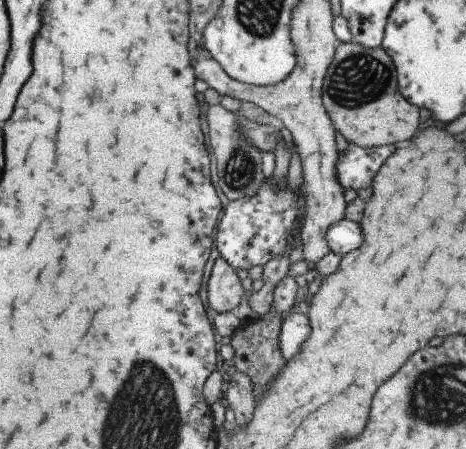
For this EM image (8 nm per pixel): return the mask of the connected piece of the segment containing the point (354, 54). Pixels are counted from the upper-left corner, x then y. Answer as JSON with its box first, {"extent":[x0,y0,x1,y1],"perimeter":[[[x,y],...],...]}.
{"extent":[322,40,420,147],"perimeter":[[[353,40],[340,42],[325,72],[322,100],[335,130],[341,132],[348,142],[363,147],[398,144],[410,140],[420,128],[420,110],[414,104],[406,104],[404,96],[400,94],[396,67],[384,47],[366,47]]]}

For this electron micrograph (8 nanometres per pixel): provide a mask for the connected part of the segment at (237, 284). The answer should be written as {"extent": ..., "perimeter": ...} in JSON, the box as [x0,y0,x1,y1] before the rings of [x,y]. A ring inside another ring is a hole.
{"extent":[208,260,246,313],"perimeter":[[[216,260],[208,280],[208,304],[218,313],[230,313],[246,294],[246,284],[241,282],[227,260]]]}

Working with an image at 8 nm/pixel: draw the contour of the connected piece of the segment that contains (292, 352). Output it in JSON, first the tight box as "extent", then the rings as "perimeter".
{"extent":[279,313,310,360],"perimeter":[[[302,313],[290,314],[282,321],[281,331],[279,332],[279,347],[282,356],[286,360],[294,358],[300,350],[300,346],[308,340],[310,336],[310,324],[308,318]]]}

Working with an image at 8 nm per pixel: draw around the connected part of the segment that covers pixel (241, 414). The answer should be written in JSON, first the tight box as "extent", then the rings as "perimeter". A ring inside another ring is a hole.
{"extent":[226,371,254,428],"perimeter":[[[237,371],[231,376],[226,398],[230,404],[230,416],[234,412],[236,416],[236,424],[240,428],[246,428],[248,422],[252,420],[252,412],[254,412],[254,393],[253,382],[246,372]]]}

